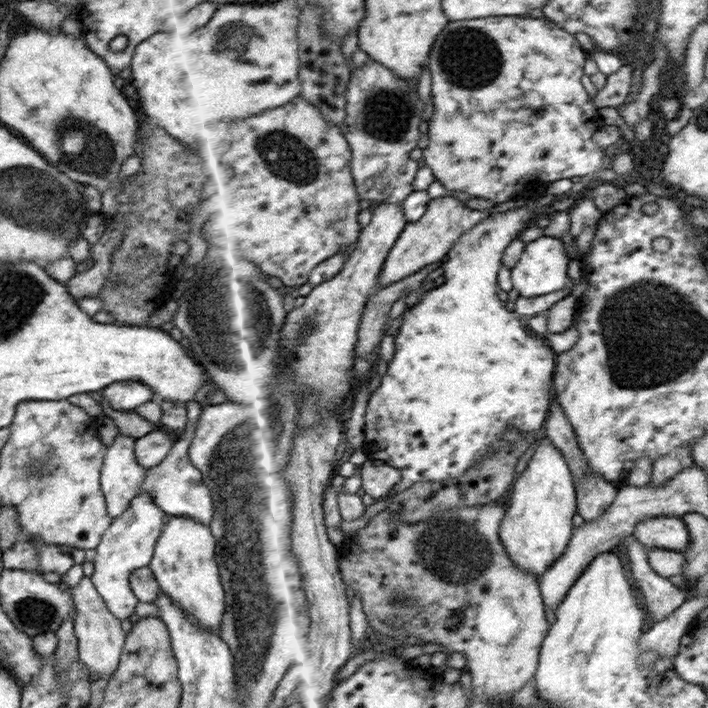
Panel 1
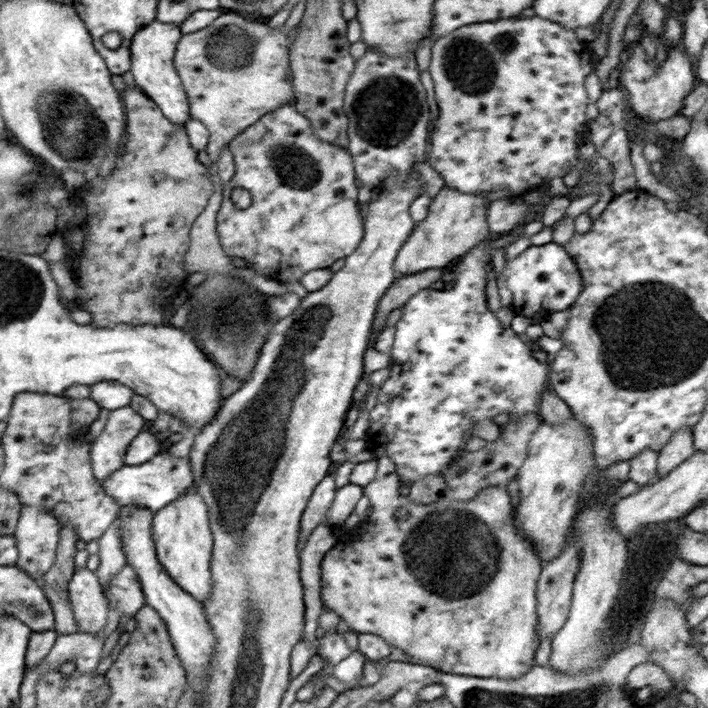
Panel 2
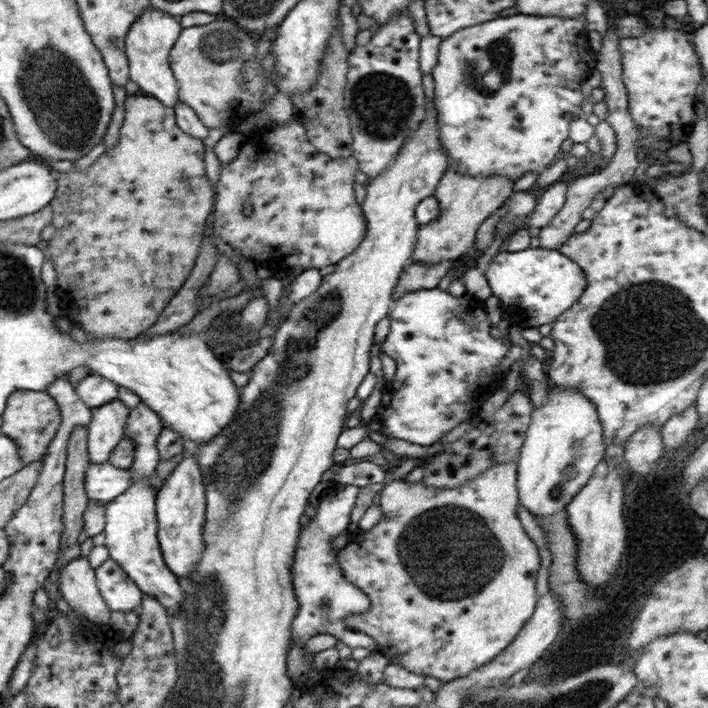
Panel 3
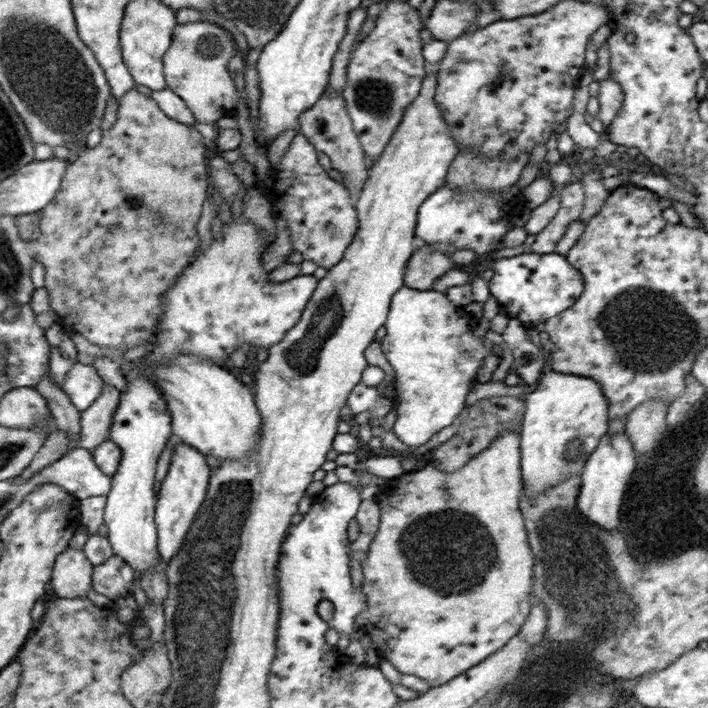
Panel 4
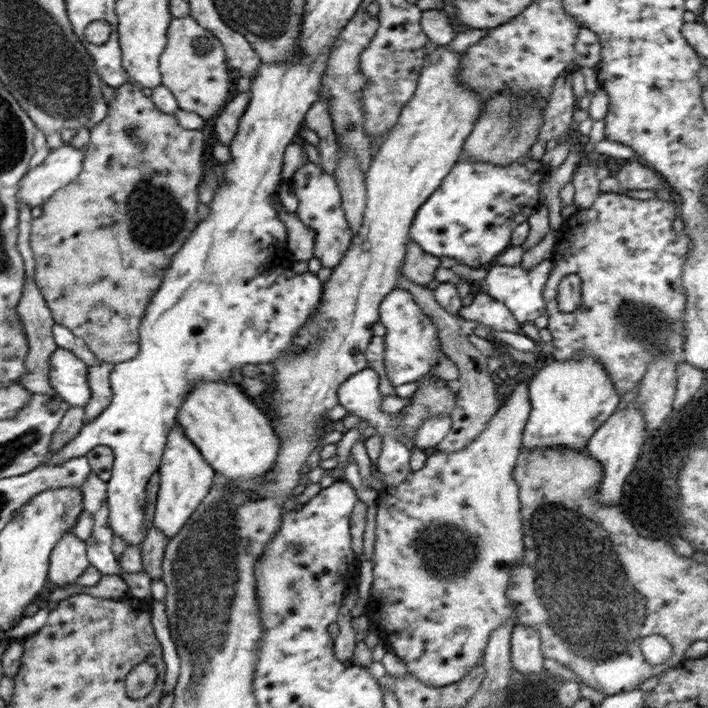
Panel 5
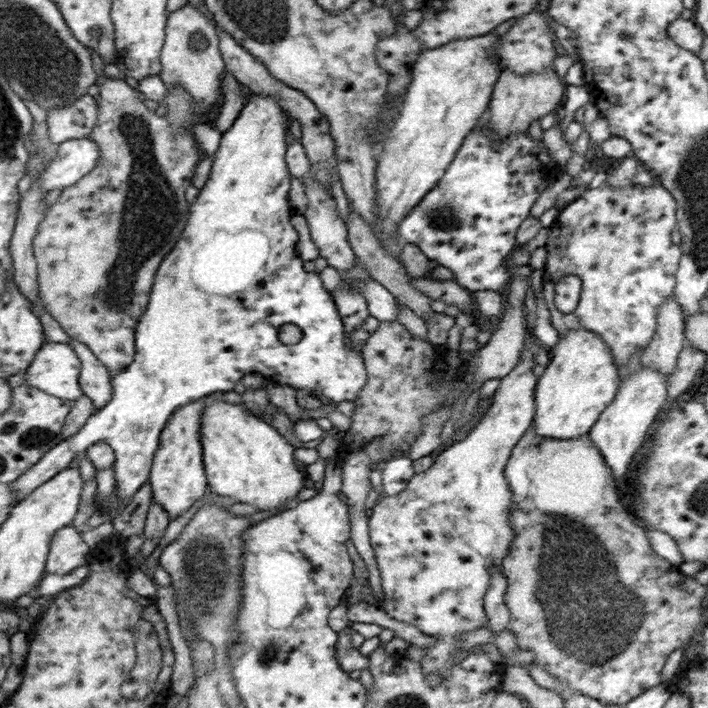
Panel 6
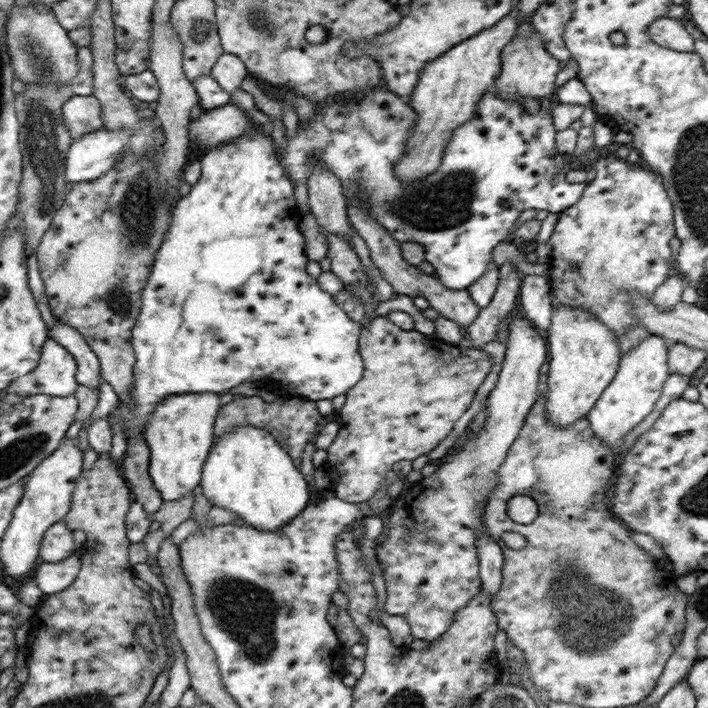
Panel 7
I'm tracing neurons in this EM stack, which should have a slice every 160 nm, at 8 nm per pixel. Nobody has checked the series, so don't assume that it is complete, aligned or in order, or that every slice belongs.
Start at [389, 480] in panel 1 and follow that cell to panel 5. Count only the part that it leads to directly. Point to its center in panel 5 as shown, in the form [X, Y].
[445, 540]

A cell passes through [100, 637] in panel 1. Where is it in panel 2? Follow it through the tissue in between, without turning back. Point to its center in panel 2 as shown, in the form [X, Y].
[90, 608]

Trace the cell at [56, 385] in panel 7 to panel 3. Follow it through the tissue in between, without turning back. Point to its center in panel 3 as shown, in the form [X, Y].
[95, 391]

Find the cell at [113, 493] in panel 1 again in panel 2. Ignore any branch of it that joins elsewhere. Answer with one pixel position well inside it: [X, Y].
[108, 452]

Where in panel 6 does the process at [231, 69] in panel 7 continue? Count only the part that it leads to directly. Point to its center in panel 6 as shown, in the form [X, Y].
[233, 104]

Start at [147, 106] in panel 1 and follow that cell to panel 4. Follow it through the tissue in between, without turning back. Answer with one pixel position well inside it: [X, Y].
[147, 30]

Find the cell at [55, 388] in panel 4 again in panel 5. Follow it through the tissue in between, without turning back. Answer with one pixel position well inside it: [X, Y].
[37, 319]

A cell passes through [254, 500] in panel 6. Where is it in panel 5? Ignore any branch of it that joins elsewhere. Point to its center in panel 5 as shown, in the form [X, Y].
[237, 438]

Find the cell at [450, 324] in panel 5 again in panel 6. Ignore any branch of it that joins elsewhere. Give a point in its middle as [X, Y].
[383, 268]

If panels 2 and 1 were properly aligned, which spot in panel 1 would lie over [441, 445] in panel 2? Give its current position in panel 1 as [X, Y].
[440, 441]

